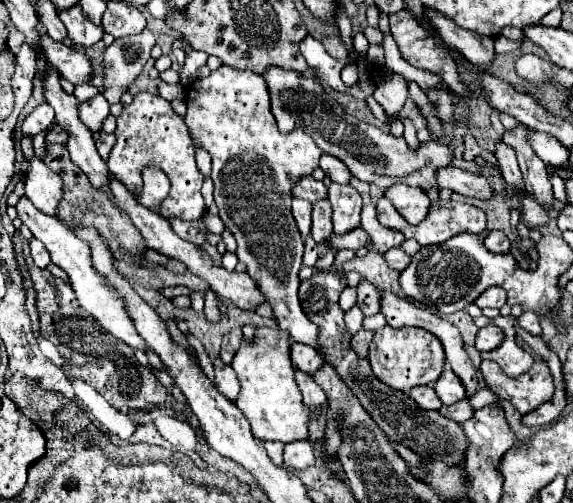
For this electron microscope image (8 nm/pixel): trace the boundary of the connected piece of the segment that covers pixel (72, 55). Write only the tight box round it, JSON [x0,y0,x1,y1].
[40,36,94,86]

